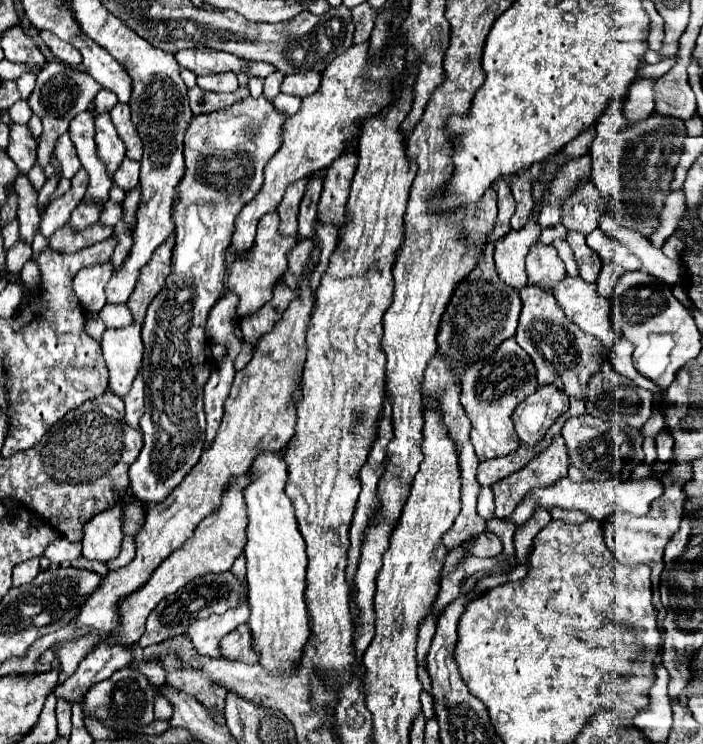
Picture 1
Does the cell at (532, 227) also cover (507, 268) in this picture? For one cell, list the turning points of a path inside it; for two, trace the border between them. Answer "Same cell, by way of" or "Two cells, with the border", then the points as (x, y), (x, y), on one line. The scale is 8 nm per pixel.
Same cell, by way of (519, 249)

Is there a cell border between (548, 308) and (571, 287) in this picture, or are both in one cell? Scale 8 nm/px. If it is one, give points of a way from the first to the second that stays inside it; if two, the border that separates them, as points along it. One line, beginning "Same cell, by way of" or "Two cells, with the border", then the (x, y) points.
Two cells, with the border (553, 294), (556, 302), (564, 310), (571, 322), (577, 324), (586, 334), (596, 338), (605, 348), (605, 351), (609, 351)

